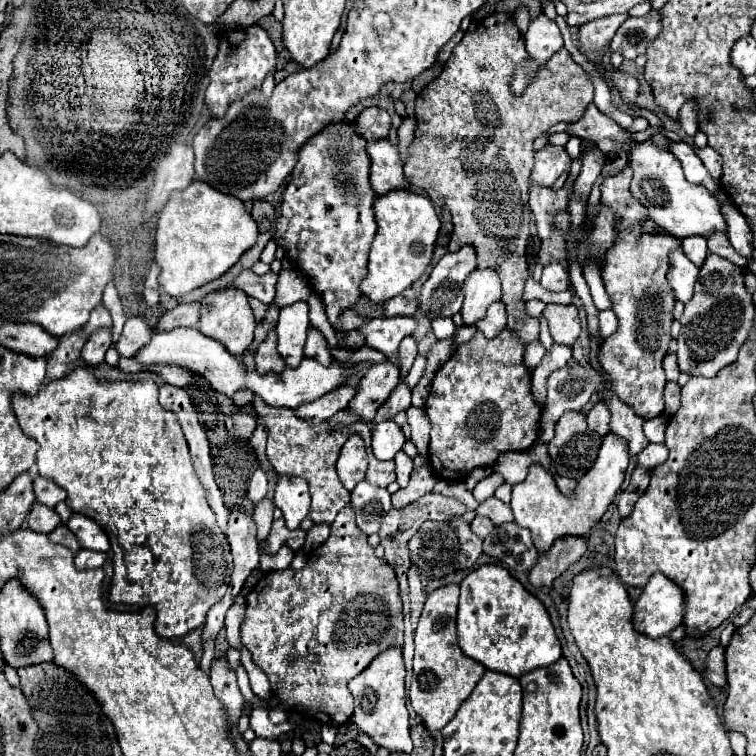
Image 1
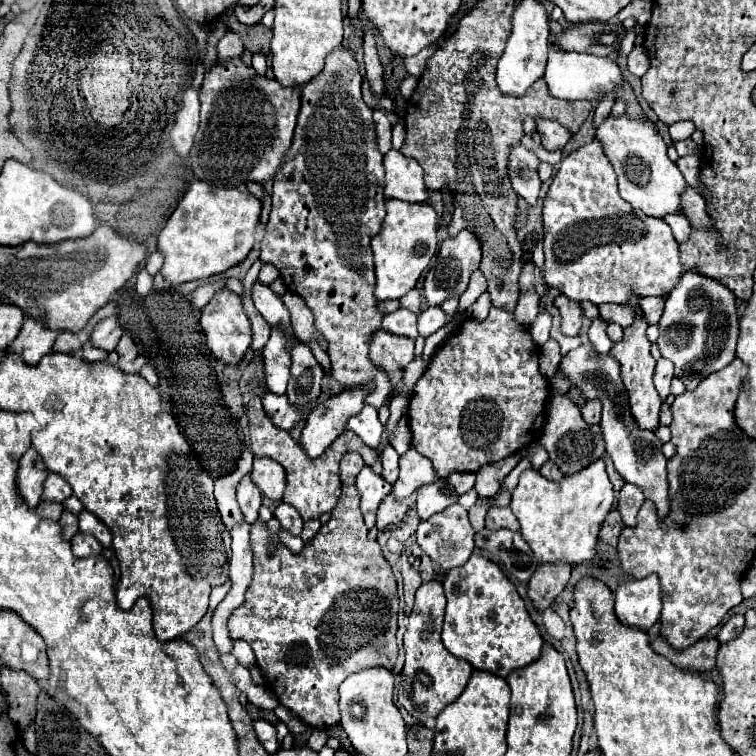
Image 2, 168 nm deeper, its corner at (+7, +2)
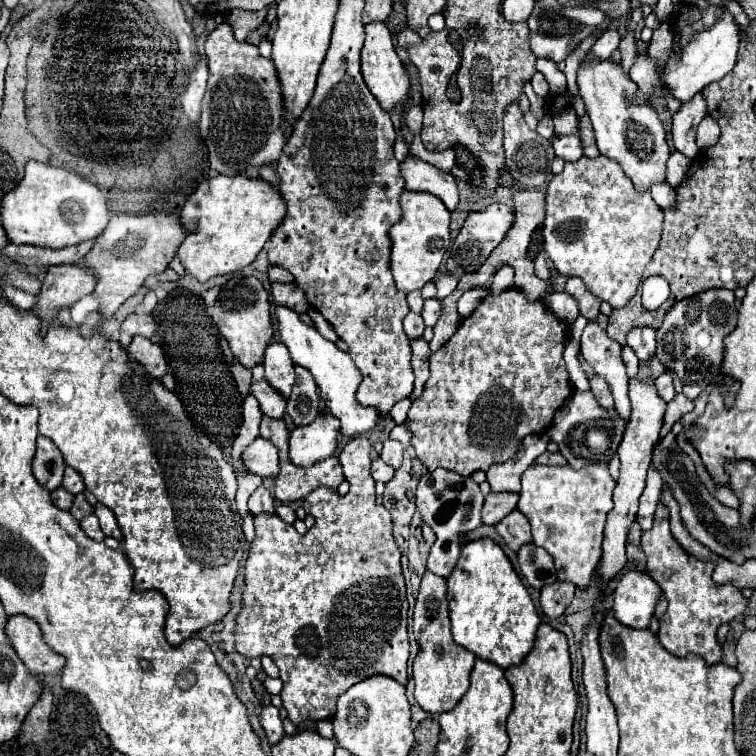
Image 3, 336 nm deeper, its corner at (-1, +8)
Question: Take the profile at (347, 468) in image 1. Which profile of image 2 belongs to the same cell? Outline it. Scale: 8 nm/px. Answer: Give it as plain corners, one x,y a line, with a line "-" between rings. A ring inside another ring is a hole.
346,452
340,460
342,494
326,524
320,526
316,538
306,542
300,556
294,556
288,548
278,546
274,556
268,556
268,532
266,524
254,522
250,532
250,544
254,550
254,578
246,592
246,600
236,608
228,620
230,638
246,640
256,656
256,664
262,670
264,684
272,688
278,702
288,710
302,716
312,728
328,728
340,722
338,686
340,682
358,670
384,666
394,668
398,658
396,646
396,618
398,596
396,580
388,560
382,556
376,540
368,538
368,528
360,516
360,498
354,486
356,474
364,468
360,454

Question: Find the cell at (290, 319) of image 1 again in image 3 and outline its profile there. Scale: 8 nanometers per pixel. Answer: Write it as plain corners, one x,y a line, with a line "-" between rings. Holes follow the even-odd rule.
272,342
264,354
264,380
284,398
290,396
294,386
294,364
288,348
280,342

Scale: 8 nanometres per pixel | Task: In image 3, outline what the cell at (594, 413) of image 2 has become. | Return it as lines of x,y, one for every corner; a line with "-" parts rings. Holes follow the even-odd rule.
596,374
596,376
590,378
590,390
592,390
592,394
596,396
596,400
600,402
600,406
604,406
604,408
612,408
612,406
614,406
610,386
608,386
608,382
606,382
602,376

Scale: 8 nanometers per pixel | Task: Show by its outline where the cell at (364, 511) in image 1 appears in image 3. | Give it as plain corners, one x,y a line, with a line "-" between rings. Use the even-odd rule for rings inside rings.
380,458
378,460
374,460
372,462
372,478
376,480
376,482
390,482
390,478
394,476
394,468
392,466
388,466
386,462
382,462

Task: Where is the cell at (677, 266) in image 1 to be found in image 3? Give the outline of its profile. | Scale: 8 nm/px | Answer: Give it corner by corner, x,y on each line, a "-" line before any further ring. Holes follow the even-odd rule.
582,156
578,162
566,162
562,174
554,176
548,186
546,206
546,220
542,226
544,248
556,270
564,276
582,278
584,284
612,308
624,308
636,294
640,276
652,260
662,234
664,212
656,206
656,202
652,202
652,196
648,192
638,194
616,160
606,156

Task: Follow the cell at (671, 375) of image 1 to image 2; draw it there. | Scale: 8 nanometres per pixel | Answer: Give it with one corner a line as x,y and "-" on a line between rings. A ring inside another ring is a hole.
660,358
656,362
656,372
654,372
654,386
658,390
658,394
662,396
662,400
666,400
666,396
670,394
670,382
674,376
674,366
670,360

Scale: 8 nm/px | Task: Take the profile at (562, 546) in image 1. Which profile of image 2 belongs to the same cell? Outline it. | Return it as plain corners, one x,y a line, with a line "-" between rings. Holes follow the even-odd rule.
554,562
554,564
538,564
536,572
528,582
528,596
538,610
548,608
554,598
562,592
570,578
570,564

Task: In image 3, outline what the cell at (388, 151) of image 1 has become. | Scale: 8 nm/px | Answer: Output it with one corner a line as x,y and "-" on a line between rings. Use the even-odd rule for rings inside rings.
408,156
402,164
402,176
406,180
406,190
430,192
438,196
446,208
452,212
458,206
458,184
456,178
416,156

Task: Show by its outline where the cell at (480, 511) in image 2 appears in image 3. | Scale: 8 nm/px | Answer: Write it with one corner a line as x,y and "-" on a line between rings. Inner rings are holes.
490,492
482,506
482,522
484,524
498,524
508,512
516,508
518,494
506,494
506,492

